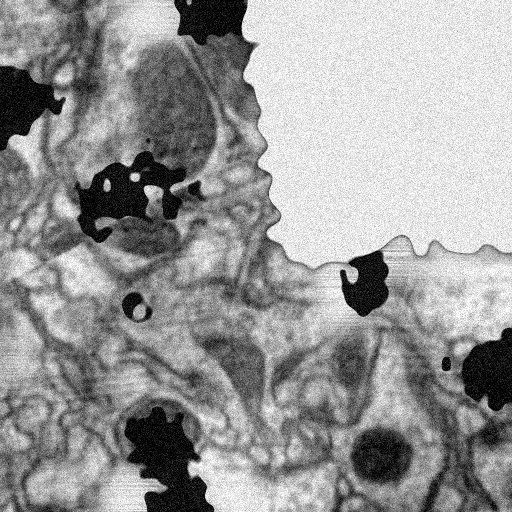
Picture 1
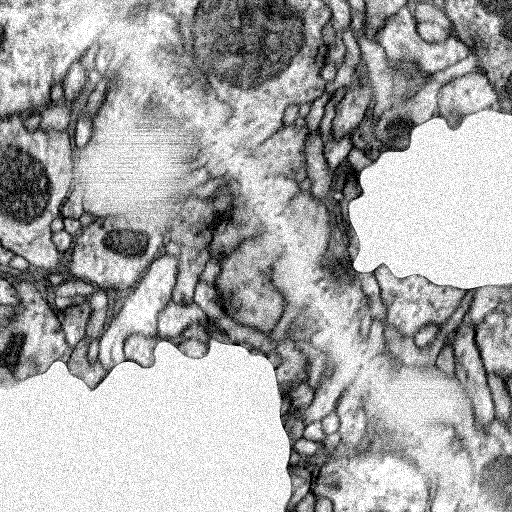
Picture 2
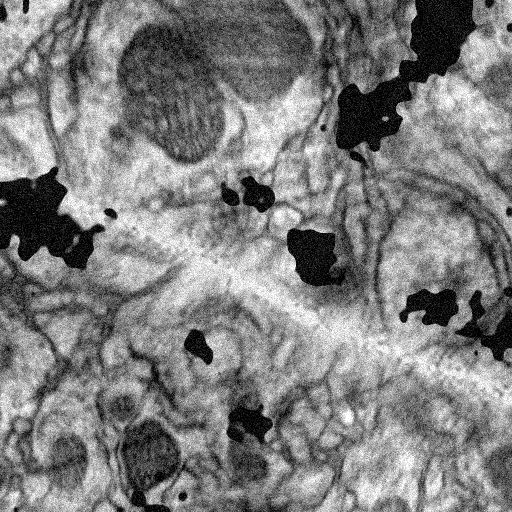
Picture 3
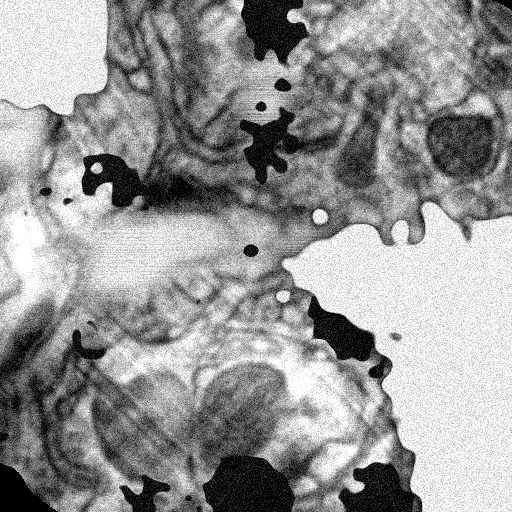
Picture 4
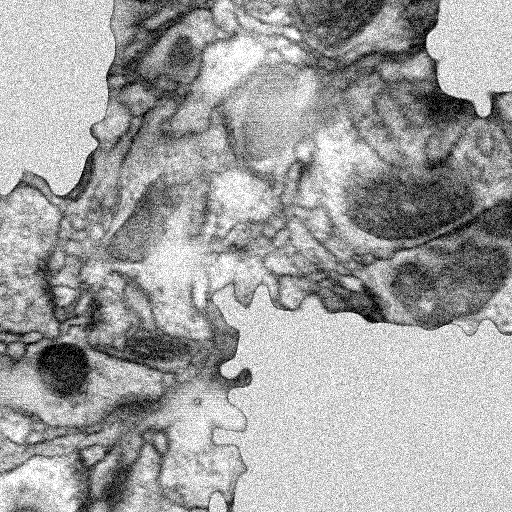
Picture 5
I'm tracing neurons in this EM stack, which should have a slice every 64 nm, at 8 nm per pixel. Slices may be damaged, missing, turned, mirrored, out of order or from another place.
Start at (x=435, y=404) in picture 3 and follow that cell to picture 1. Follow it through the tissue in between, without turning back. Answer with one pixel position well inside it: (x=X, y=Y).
(x=471, y=421)

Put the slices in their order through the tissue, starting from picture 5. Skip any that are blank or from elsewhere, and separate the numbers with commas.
5, 1, 4, 3, 2

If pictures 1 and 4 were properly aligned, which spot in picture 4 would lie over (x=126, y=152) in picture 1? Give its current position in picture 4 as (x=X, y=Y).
(x=292, y=401)

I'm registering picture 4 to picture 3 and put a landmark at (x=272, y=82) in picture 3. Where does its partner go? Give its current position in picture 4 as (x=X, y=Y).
(x=150, y=390)

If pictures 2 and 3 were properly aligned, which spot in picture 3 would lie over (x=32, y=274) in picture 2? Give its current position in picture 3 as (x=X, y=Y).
(x=16, y=285)

